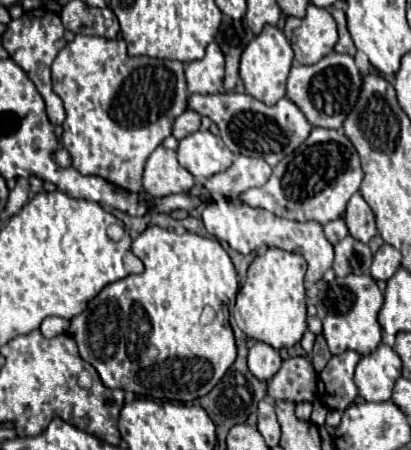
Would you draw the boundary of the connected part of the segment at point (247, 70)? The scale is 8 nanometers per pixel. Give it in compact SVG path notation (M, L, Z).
M267 25L243 51L239 75L243 79L245 91L259 99L261 103L275 105L279 99L285 97L285 81L293 63L293 49L287 37L273 25Z

